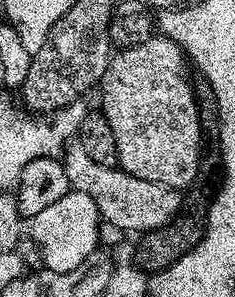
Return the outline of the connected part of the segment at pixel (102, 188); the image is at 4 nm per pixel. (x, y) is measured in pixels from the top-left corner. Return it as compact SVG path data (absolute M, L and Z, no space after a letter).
M77 140L71 141L65 147L60 158L64 172L68 172L70 189L84 192L96 203L99 219L118 230L131 230L134 236L141 236L149 230L158 230L173 222L183 209L183 195L170 186L165 186L152 180L140 180L118 166L96 164L96 160L88 157L88 152L80 148Z

